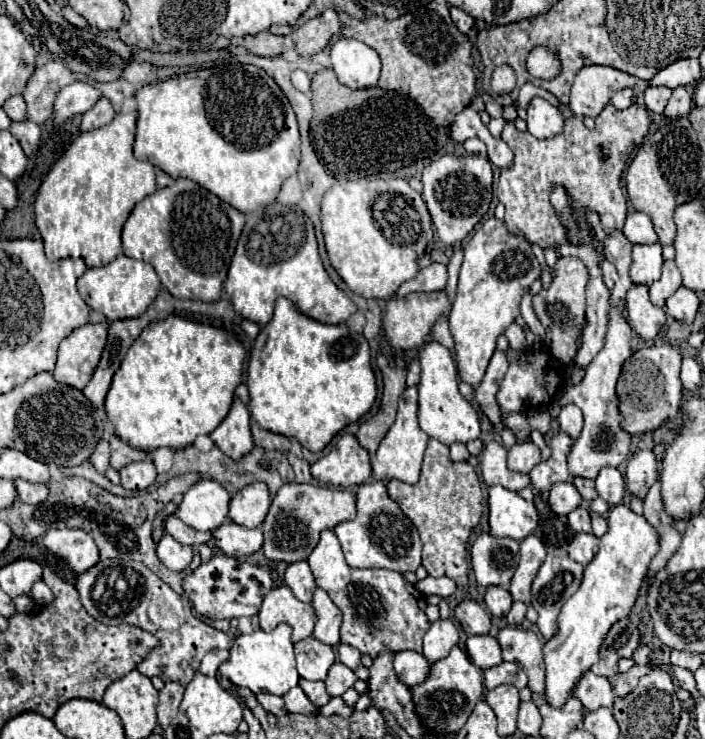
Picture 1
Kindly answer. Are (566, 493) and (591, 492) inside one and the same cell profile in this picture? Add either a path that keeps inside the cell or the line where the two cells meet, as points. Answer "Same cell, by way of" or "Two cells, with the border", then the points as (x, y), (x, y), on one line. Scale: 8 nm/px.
Two cells, with the border (571, 480), (573, 482), (573, 485), (575, 485), (575, 487), (577, 488), (577, 491), (583, 496), (583, 500)

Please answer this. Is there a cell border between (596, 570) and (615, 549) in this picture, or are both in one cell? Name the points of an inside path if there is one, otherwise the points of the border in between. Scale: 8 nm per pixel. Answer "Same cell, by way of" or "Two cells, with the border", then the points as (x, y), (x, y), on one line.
Same cell, by way of (607, 560)

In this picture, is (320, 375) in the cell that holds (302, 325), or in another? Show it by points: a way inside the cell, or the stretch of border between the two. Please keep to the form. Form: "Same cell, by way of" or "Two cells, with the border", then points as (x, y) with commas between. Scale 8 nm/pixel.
Same cell, by way of (301, 357), (308, 372)

